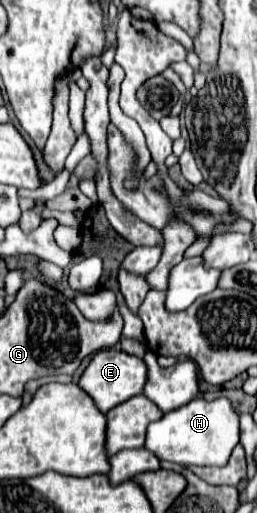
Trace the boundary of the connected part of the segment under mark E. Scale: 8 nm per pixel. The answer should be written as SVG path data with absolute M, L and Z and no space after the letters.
M112 347L112 349L98 351L92 357L92 361L86 367L86 371L82 373L78 385L94 399L98 409L108 413L108 409L128 401L134 395L140 395L144 389L144 381L148 381L148 365L144 365L144 359L132 357L132 355L124 353L122 349Z

